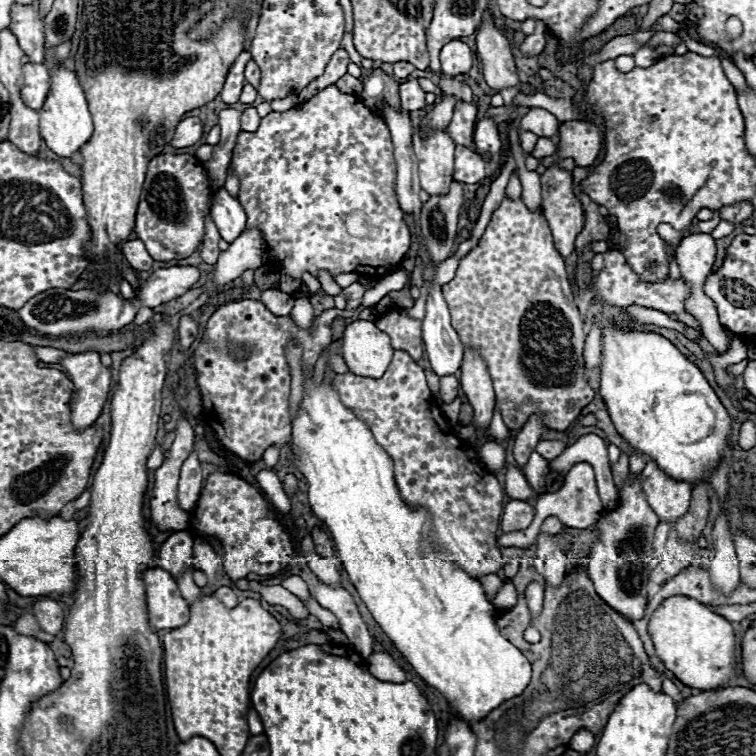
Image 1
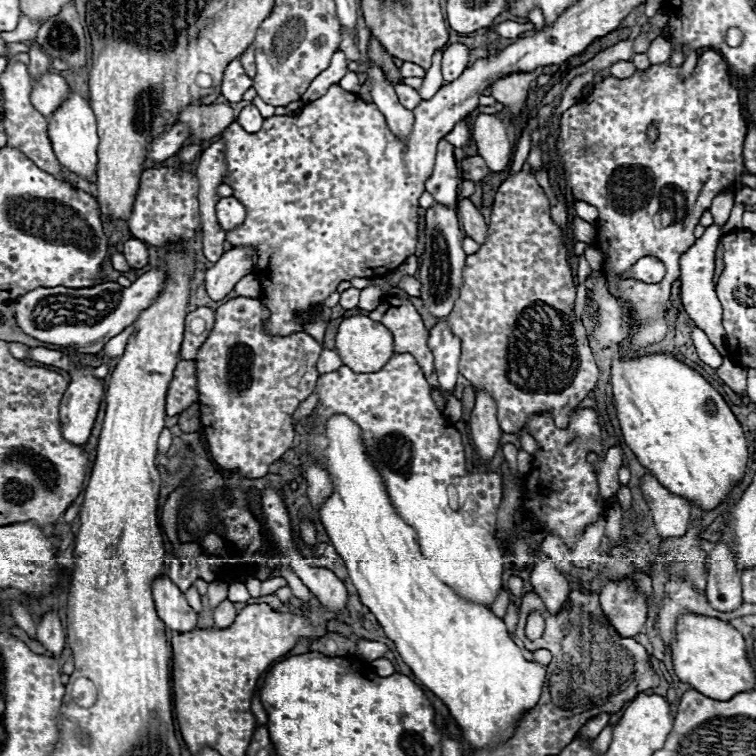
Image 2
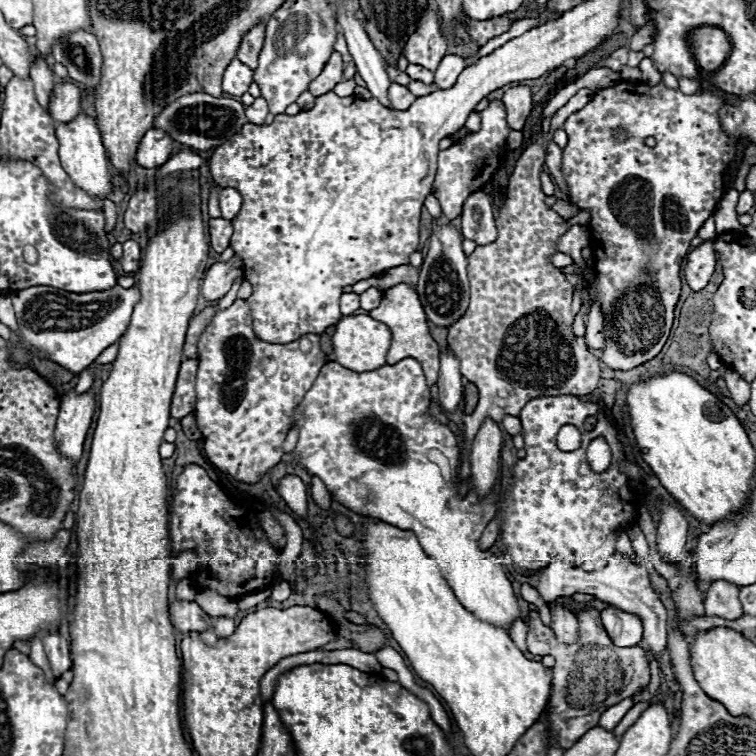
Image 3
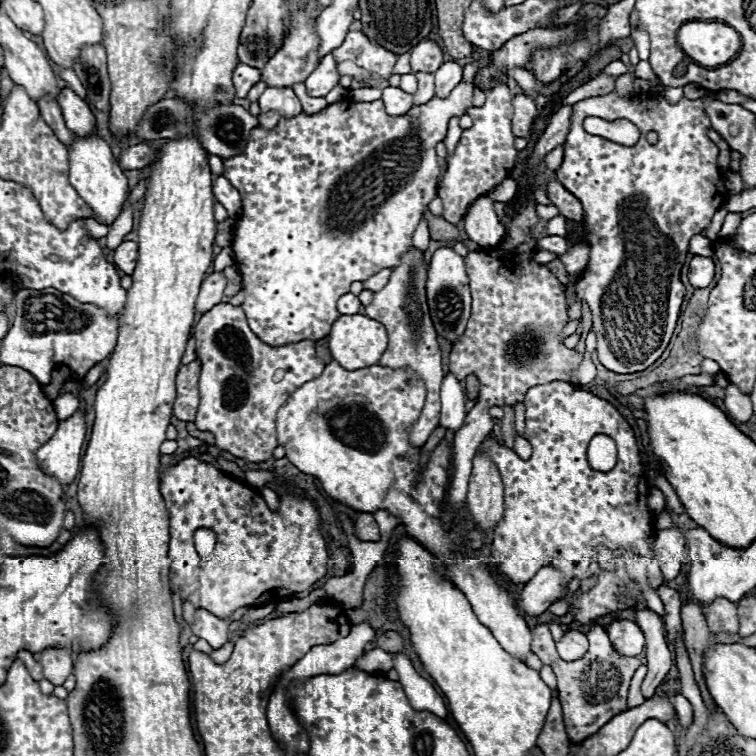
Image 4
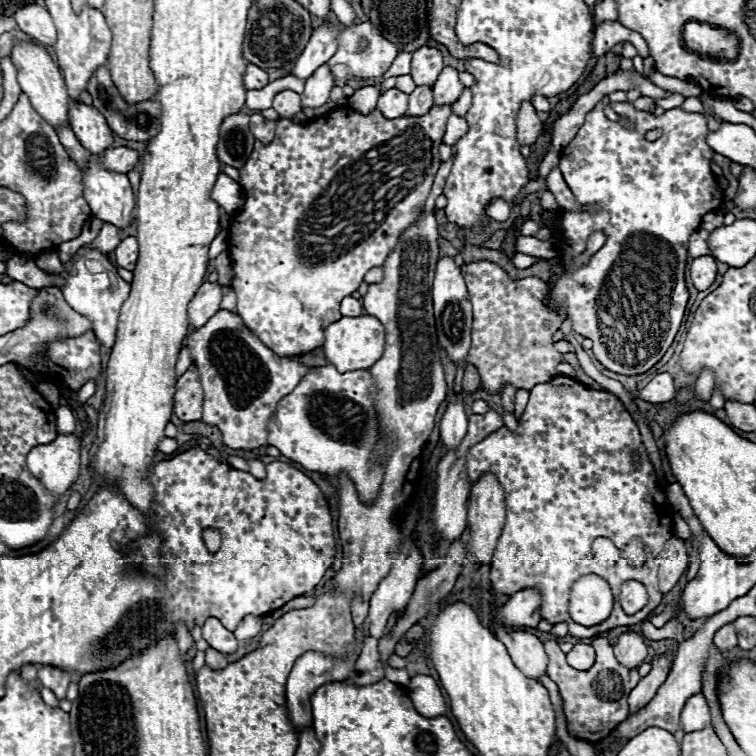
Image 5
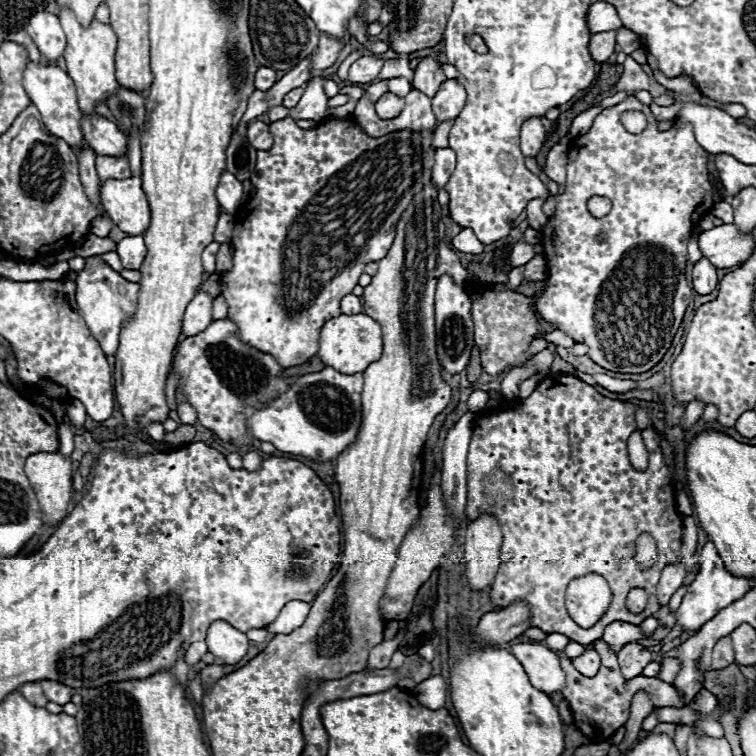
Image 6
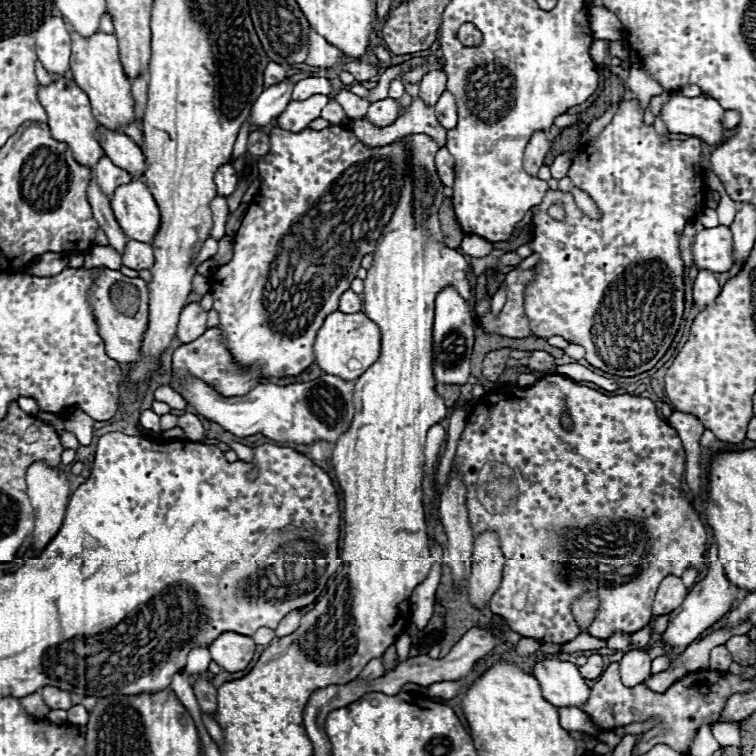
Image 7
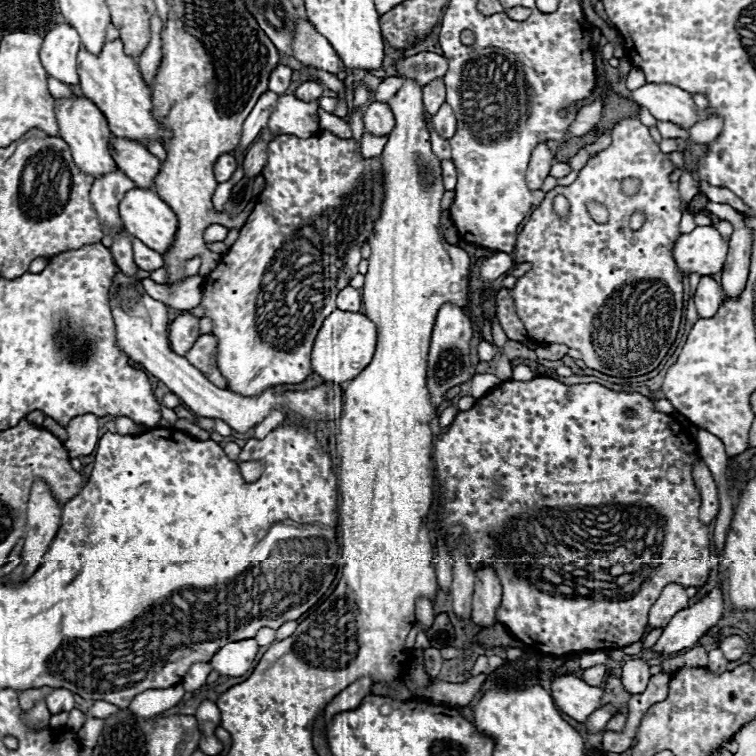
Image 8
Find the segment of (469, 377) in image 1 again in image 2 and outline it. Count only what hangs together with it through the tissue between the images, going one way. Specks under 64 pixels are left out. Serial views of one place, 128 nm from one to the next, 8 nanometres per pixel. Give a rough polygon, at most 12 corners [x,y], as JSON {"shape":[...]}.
{"shape":[[476,388],[470,418],[480,460],[490,462],[502,430],[496,402]]}

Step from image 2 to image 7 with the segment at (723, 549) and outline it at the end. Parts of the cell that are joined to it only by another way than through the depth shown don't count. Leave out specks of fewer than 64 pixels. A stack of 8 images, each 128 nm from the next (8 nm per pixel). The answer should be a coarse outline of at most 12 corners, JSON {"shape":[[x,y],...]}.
{"shape":[[726,646],[712,648],[710,670],[726,672],[732,658]]}

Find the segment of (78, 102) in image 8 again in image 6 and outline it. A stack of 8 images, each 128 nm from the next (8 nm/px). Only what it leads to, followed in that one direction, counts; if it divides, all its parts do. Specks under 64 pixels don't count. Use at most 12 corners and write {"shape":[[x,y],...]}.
{"shape":[[28,60],[22,84],[46,128],[82,146],[74,82]]}

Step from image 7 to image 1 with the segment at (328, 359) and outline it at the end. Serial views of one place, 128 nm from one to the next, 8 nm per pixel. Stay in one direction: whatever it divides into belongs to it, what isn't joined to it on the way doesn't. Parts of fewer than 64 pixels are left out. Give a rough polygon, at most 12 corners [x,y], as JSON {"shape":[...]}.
{"shape":[[374,322],[346,326],[342,356],[352,374],[380,378],[390,336]]}

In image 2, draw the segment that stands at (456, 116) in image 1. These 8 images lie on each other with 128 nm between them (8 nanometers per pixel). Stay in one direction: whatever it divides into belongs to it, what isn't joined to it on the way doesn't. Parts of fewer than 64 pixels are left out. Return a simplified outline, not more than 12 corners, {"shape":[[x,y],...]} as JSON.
{"shape":[[462,120],[446,136],[446,140],[464,148],[470,140],[468,120]]}

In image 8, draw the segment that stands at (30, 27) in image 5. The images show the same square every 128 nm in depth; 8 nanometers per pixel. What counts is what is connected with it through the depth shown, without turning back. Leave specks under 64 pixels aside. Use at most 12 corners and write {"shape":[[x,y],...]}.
{"shape":[[68,24],[44,36],[40,60],[46,72],[78,84],[80,36]]}

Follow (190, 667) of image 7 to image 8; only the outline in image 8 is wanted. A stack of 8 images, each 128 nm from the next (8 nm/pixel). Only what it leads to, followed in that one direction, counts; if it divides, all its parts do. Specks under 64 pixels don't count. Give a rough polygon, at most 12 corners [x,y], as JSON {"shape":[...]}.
{"shape":[[196,662],[182,680],[186,692],[196,692],[210,674],[208,662]]}

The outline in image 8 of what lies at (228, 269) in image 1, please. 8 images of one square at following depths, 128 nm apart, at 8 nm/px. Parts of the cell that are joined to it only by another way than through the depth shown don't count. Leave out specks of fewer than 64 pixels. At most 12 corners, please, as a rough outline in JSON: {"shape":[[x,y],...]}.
{"shape":[[190,312],[168,328],[170,346],[180,356],[200,336],[200,318]]}

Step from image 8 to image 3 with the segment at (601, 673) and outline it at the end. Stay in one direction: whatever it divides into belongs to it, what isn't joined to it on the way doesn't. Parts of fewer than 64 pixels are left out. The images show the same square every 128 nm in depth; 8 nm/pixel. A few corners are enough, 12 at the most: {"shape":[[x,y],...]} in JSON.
{"shape":[[560,598],[548,602],[552,628],[562,642],[576,642],[578,620]]}

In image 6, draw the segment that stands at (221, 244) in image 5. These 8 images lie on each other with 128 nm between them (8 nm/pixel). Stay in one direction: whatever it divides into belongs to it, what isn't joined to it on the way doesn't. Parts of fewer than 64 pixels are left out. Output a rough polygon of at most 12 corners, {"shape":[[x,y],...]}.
{"shape":[[212,242],[202,254],[206,274],[216,270],[216,254],[220,244]]}

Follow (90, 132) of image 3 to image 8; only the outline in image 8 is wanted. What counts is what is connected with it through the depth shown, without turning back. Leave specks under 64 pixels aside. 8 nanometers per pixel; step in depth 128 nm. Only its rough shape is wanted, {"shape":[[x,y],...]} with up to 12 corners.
{"shape":[[154,190],[124,194],[124,230],[164,254],[178,220]]}

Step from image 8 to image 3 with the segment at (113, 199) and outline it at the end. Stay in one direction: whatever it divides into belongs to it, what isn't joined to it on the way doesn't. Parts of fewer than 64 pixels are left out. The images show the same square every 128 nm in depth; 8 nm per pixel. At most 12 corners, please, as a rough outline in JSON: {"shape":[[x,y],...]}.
{"shape":[[152,128],[138,146],[136,162],[158,168],[170,158],[174,138]]}

